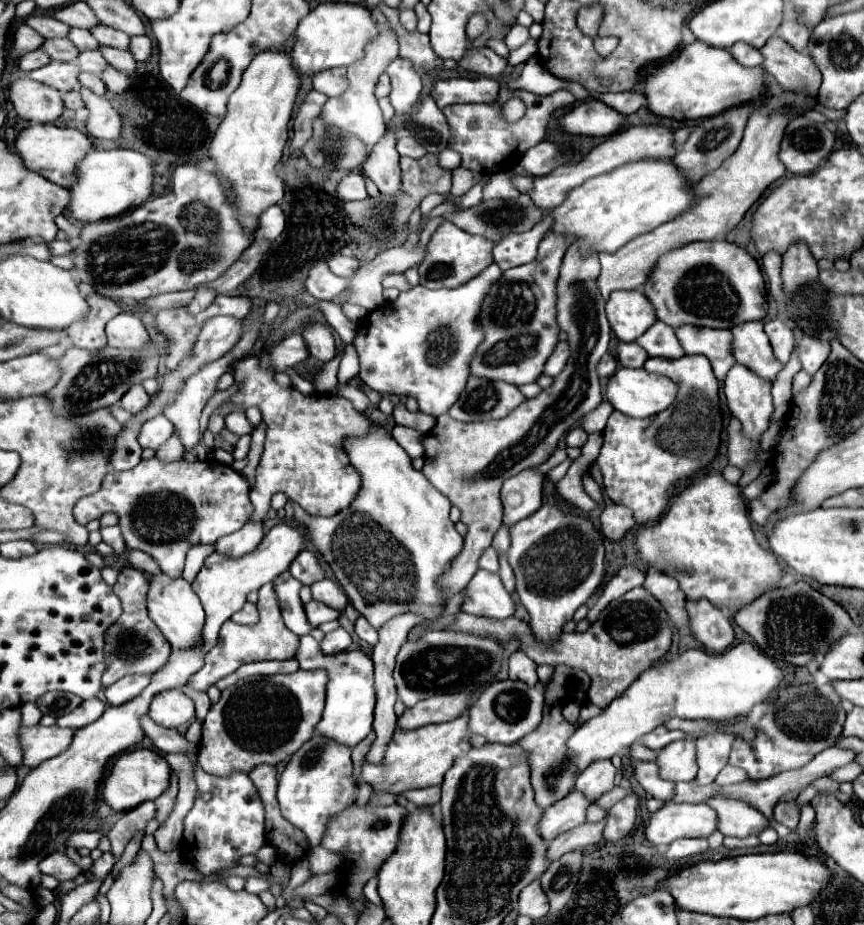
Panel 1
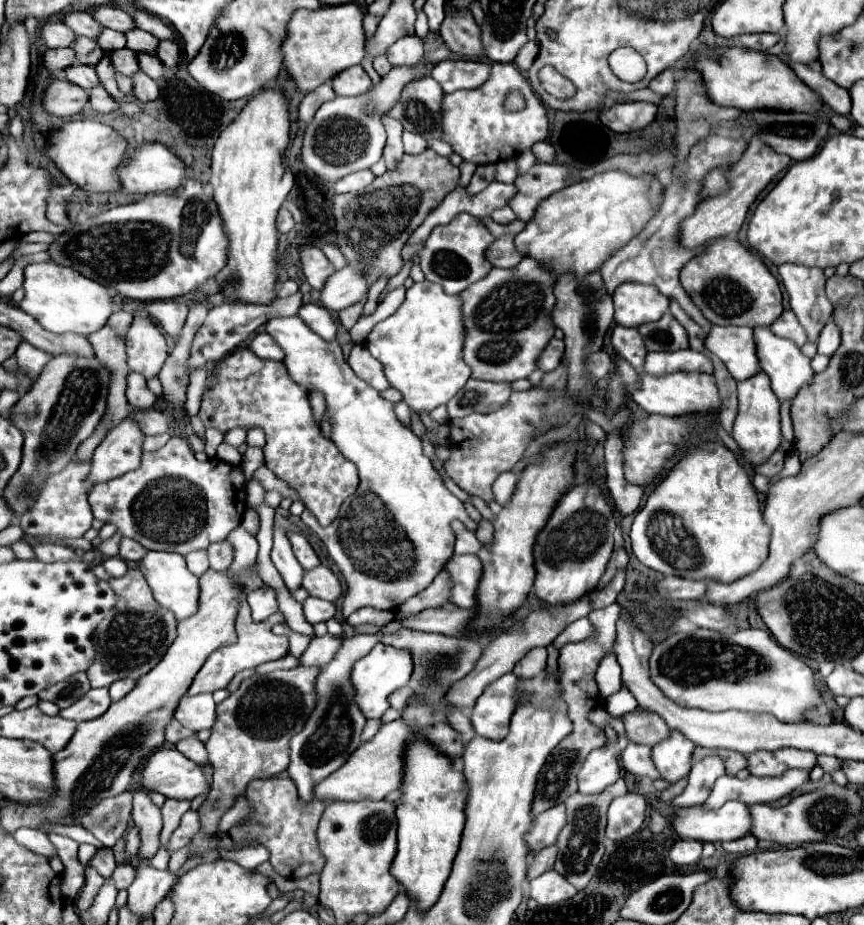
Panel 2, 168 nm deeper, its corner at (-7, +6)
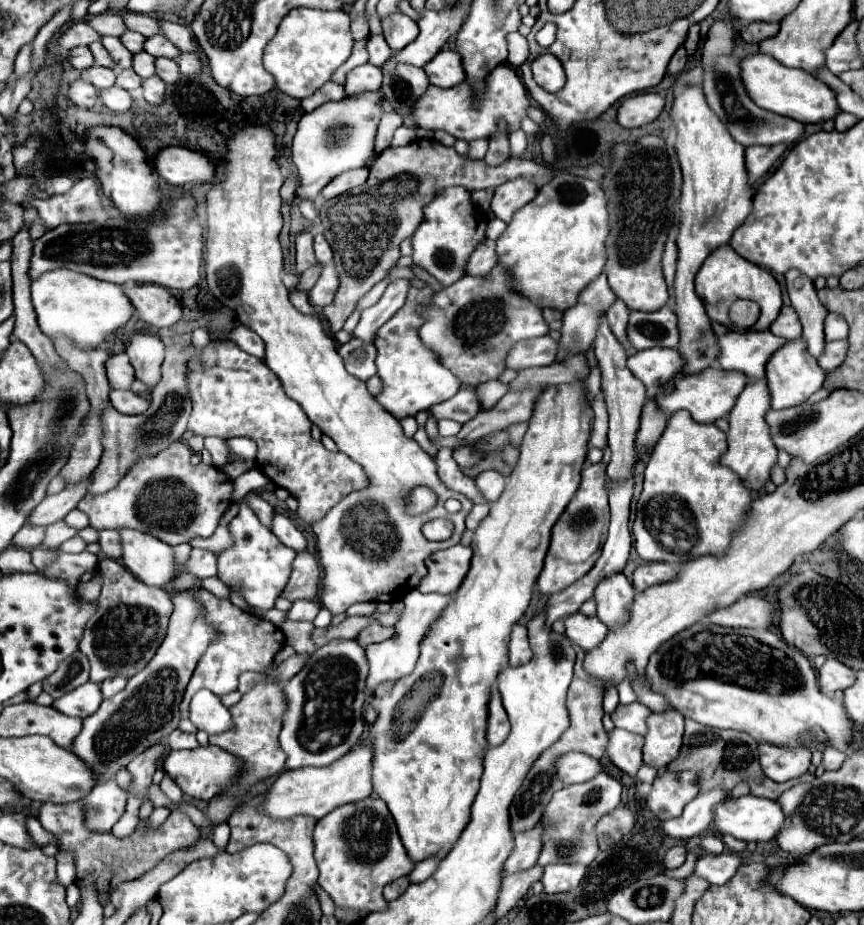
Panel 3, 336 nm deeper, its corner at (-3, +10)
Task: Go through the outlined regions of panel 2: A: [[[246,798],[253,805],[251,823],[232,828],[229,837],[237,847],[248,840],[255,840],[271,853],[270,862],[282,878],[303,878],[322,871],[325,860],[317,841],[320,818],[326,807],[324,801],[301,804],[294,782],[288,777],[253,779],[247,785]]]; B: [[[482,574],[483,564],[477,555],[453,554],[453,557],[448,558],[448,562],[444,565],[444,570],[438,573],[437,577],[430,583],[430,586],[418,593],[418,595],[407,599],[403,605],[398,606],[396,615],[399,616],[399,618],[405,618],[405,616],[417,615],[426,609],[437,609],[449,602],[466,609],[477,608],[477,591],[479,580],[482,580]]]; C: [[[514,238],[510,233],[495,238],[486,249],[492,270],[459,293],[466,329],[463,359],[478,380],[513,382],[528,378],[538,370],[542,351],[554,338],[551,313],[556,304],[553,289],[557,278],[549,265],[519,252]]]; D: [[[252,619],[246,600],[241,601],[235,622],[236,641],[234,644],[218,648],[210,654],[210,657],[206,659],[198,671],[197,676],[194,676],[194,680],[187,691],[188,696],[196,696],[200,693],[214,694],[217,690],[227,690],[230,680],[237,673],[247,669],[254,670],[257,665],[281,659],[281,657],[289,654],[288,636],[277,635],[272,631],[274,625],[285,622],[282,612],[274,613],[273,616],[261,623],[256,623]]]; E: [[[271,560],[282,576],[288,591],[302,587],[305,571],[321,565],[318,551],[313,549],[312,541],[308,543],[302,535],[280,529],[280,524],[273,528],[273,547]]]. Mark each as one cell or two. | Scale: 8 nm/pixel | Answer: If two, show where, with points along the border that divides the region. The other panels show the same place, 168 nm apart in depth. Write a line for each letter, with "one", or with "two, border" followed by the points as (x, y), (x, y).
A: one
B: two, border (444, 570), (450, 576), (450, 601)
C: two, border (525, 256), (513, 266), (493, 267)
D: one
E: two, border (287, 531), (286, 536), (295, 559), (305, 570)

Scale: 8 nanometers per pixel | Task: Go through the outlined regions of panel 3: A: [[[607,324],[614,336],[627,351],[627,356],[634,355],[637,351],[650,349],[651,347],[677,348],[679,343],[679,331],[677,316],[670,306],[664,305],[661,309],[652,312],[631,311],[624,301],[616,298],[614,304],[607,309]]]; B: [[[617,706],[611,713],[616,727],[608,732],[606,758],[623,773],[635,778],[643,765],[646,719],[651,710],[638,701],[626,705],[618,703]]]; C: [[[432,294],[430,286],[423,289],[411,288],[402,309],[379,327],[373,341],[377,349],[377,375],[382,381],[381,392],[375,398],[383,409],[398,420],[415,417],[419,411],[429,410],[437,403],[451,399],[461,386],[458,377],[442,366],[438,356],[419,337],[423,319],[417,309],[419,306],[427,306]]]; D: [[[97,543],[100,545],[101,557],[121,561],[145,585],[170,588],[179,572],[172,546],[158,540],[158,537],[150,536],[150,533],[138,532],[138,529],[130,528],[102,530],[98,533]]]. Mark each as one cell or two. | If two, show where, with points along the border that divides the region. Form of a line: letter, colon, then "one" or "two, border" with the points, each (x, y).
A: two, border (631, 311), (625, 326), (626, 341), (637, 350)
B: two, border (615, 728), (630, 730), (644, 736)
C: one
D: two, border (117, 529), (121, 546), (120, 560)

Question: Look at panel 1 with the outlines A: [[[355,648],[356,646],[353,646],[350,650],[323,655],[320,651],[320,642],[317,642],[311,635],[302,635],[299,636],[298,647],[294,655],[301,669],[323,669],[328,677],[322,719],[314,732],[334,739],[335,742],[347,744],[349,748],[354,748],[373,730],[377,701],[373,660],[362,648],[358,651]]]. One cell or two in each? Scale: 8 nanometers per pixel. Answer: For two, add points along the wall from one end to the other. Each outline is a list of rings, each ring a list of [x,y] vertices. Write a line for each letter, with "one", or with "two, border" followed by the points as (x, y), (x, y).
A: one

